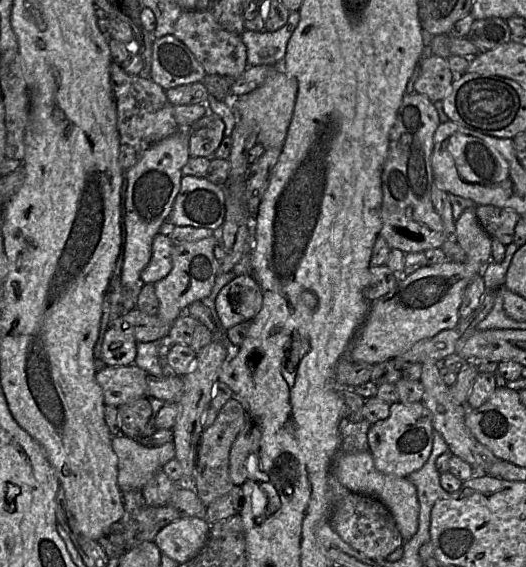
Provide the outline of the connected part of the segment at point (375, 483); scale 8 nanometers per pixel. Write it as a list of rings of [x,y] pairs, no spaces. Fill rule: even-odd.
[[[339,451],[331,473],[350,492],[380,500],[391,512],[403,541],[409,541],[418,530],[419,502],[416,487],[406,477],[397,477],[378,471],[370,451]]]

